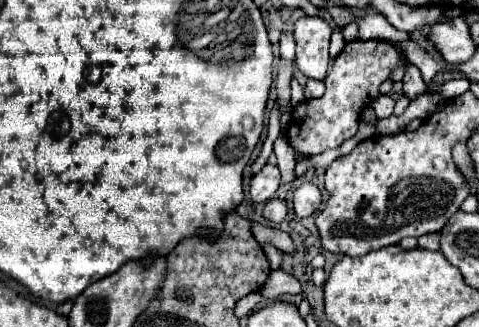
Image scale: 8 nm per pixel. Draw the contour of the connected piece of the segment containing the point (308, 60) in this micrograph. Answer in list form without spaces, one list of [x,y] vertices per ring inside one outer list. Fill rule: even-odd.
[[[303,16],[295,22],[297,68],[315,80],[323,80],[329,70],[329,34],[331,26],[319,16]]]

